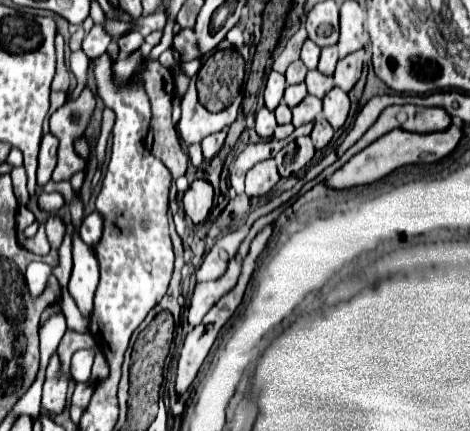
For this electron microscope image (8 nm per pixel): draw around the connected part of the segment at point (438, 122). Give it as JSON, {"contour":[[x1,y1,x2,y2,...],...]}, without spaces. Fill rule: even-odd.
{"contour":[[416,105,386,107,380,113,380,117,376,119,376,123,368,129,368,133,356,145,352,145,336,163,326,167,314,181,306,183,300,189,300,195,310,191,316,183,322,183,336,169,340,169,352,155,356,155,358,151,362,151,364,147,368,147,370,143,374,143,376,139,380,139,382,135,386,135,392,129,404,129,404,131,410,131,410,133,434,133,434,131,444,131,448,127,450,127,450,117,440,107,416,107]]}

